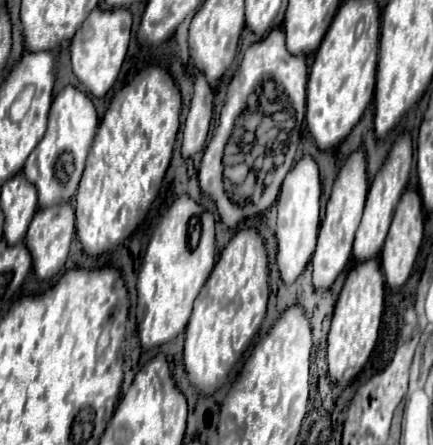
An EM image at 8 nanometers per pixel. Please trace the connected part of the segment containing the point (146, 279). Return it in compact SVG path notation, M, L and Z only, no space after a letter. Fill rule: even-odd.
M177 196L153 230L137 276L137 330L143 348L155 348L187 326L193 302L215 266L215 220L199 202ZM199 226L197 246L189 244L189 228Z

